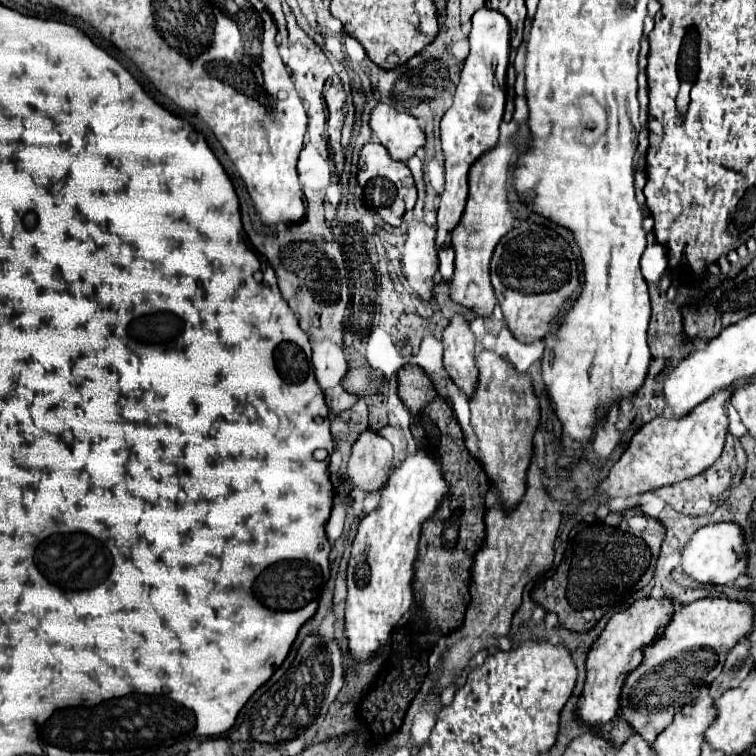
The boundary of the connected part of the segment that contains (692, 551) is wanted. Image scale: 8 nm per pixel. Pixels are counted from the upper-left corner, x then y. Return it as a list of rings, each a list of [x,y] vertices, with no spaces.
[[[721,522],[703,526],[695,532],[695,536],[683,548],[683,570],[699,584],[727,584],[735,578],[747,574],[747,556],[749,550],[745,546],[745,534],[735,522]]]

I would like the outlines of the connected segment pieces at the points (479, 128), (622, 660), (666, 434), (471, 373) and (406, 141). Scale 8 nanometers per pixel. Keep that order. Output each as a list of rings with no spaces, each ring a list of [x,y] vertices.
[[[479,8],[473,14],[473,28],[469,34],[469,44],[471,44],[471,52],[463,64],[453,106],[441,118],[441,146],[443,146],[443,154],[445,154],[445,178],[447,180],[445,180],[445,192],[441,194],[441,202],[437,208],[437,252],[439,252],[439,272],[445,280],[449,280],[453,276],[455,254],[453,254],[453,246],[451,246],[451,230],[459,222],[463,208],[465,208],[469,168],[487,150],[491,150],[499,138],[499,124],[501,124],[503,106],[505,106],[505,70],[509,64],[509,22],[507,22],[507,18],[503,14],[499,14],[497,10]]]
[[[639,598],[627,610],[611,616],[605,630],[593,642],[587,654],[587,678],[579,698],[579,720],[583,724],[589,724],[589,728],[597,730],[615,718],[619,708],[619,694],[627,674],[631,674],[631,670],[641,664],[645,648],[661,636],[661,628],[671,622],[673,614],[675,602],[671,598]]]
[[[727,386],[711,394],[707,402],[695,406],[691,414],[683,418],[661,418],[647,422],[641,430],[631,438],[627,450],[619,458],[619,462],[611,468],[609,478],[601,482],[599,490],[607,492],[609,498],[617,496],[635,496],[643,494],[661,486],[677,484],[685,478],[693,478],[707,470],[723,452],[729,416],[727,416],[727,402],[733,394],[735,386]]]
[[[455,316],[443,332],[443,366],[451,376],[453,384],[471,398],[477,388],[477,364],[475,364],[475,334],[463,316]]]
[[[377,104],[371,112],[373,136],[389,150],[391,158],[407,162],[425,146],[425,132],[411,114],[397,112],[389,104]]]

